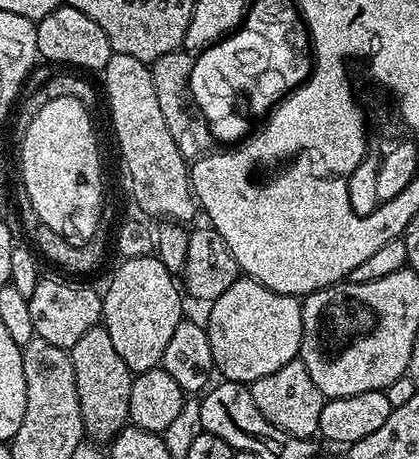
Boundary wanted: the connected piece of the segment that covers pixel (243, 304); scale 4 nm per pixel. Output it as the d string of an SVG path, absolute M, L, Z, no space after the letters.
M239 279L215 301L209 302L210 318L204 321L208 343L212 347L214 368L225 380L249 383L280 371L284 363L295 360L302 347L302 301L286 293L277 293L253 279Z

